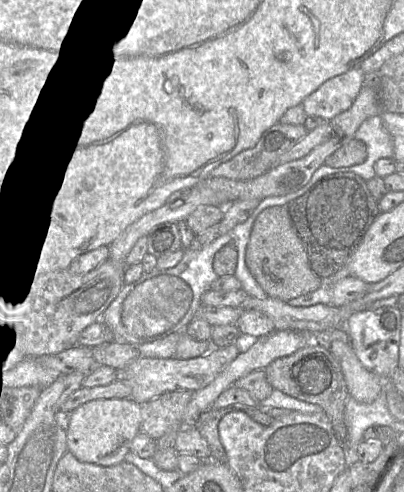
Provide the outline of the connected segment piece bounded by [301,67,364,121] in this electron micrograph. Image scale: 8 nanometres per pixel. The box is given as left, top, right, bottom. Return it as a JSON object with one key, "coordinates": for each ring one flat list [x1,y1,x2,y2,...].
{"coordinates":[[353,67,321,84,302,101,303,109,308,116,317,116,330,121,352,106,363,82,363,71,360,67]]}

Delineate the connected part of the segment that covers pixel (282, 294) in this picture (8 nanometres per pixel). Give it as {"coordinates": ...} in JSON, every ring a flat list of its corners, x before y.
{"coordinates":[[286,205,268,207,257,216,247,244,245,264,269,298,285,302,321,286,321,278,310,268,305,247,294,229]]}

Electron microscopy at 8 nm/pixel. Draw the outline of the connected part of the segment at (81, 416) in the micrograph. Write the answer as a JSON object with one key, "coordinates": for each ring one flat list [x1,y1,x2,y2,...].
{"coordinates":[[130,398,98,399,71,411,66,430,67,448,79,461,114,466,124,461,142,422,141,405]]}

